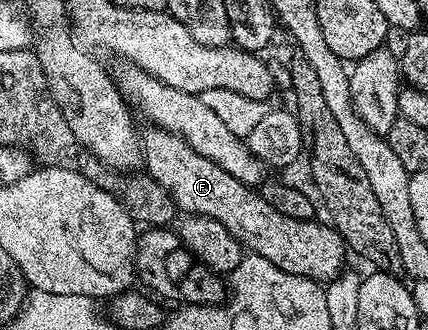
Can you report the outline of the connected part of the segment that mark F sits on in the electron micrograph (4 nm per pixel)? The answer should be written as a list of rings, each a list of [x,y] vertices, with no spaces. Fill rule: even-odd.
[[[145,126],[140,131],[140,144],[144,150],[143,170],[176,202],[184,215],[214,217],[251,254],[266,257],[270,265],[291,275],[317,281],[335,279],[345,266],[346,248],[344,238],[336,228],[316,219],[286,217],[278,213],[270,201],[255,186],[230,177],[222,165],[214,165],[210,157],[196,153],[174,133],[161,127]],[[344,263],[344,264],[343,264]]]

